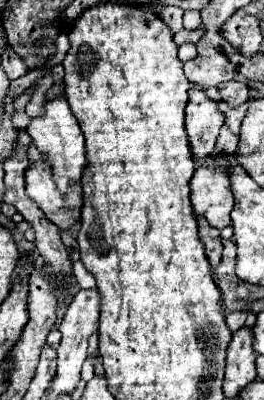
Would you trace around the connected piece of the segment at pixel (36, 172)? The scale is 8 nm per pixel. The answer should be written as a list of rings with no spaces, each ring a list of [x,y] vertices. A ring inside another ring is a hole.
[[[46,162],[32,164],[26,170],[26,194],[40,206],[46,218],[62,230],[70,228],[80,218],[82,188],[70,188],[70,192],[62,196],[50,176],[50,166]]]

